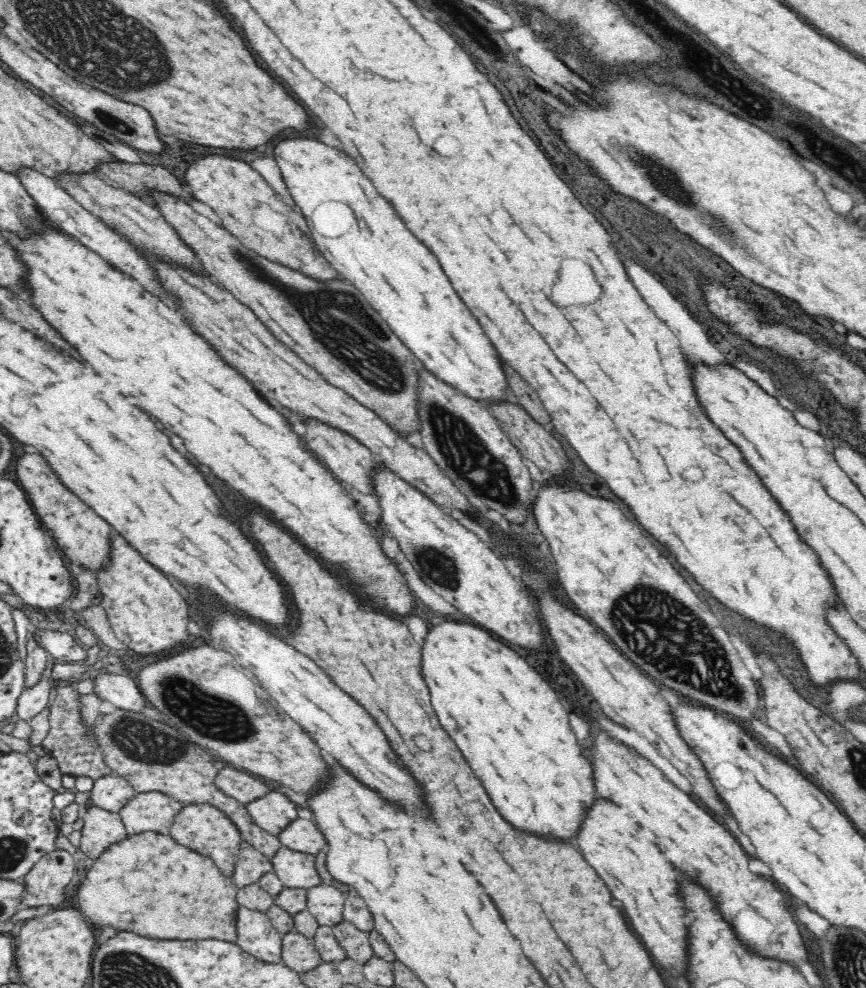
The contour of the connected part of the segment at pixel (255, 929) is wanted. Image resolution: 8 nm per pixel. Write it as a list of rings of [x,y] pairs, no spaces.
[[[238,906],[237,912],[236,928],[238,928],[238,946],[242,950],[246,950],[248,954],[264,960],[264,962],[274,963],[281,961],[281,934],[274,928],[268,915],[244,906]]]

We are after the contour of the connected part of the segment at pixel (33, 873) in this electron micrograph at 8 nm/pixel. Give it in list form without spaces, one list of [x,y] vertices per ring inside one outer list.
[[[64,849],[45,854],[20,880],[24,888],[19,908],[56,908],[58,904],[62,904],[66,900],[64,888],[72,882],[75,872],[72,855]]]

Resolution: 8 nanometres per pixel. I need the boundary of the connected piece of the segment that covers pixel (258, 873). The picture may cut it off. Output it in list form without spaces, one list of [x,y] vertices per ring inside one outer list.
[[[243,841],[234,870],[234,882],[241,889],[260,880],[266,873],[274,872],[273,864],[255,846]]]

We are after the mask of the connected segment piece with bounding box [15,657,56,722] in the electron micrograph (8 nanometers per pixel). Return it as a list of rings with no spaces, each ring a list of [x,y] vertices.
[[[51,657],[47,662],[43,679],[35,687],[25,688],[18,697],[15,711],[20,719],[29,722],[48,706],[48,694],[50,694],[51,681],[53,680],[50,676],[50,670],[55,662]]]

